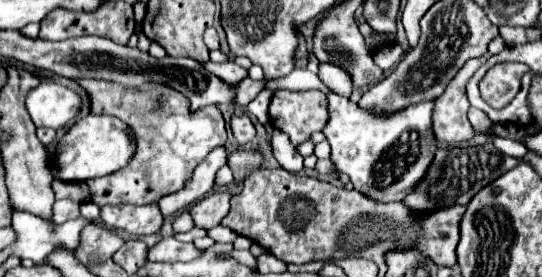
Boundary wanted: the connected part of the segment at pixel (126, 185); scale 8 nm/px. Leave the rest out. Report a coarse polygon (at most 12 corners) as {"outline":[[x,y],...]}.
{"outline":[[79,80],[93,114],[125,120],[137,156],[89,180],[97,206],[179,192],[217,146],[217,106],[191,110],[167,84]]}

